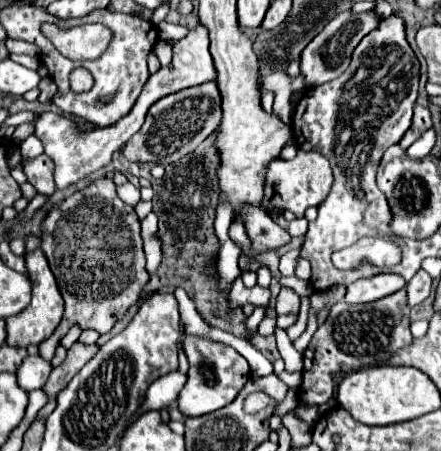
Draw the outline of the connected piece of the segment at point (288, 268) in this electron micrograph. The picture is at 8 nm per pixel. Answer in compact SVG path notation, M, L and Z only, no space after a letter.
M297 247L297 249L293 249L293 251L289 251L289 253L285 253L283 257L281 257L281 263L279 263L279 271L281 271L281 275L293 275L295 273L295 267L297 267L297 261L299 261L299 255L301 253L301 247Z

